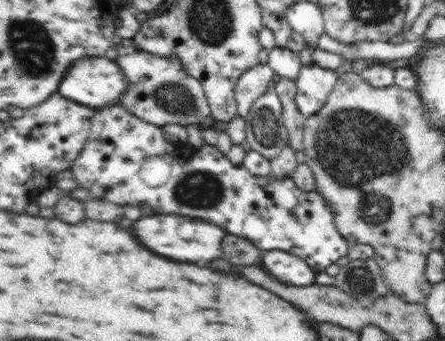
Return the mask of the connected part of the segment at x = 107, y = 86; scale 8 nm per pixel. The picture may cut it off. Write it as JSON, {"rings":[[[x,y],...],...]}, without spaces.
{"rings":[[[106,56],[79,58],[71,64],[59,82],[58,92],[68,100],[87,105],[97,111],[109,105],[120,104],[120,97],[126,92],[128,81],[115,61]]]}

